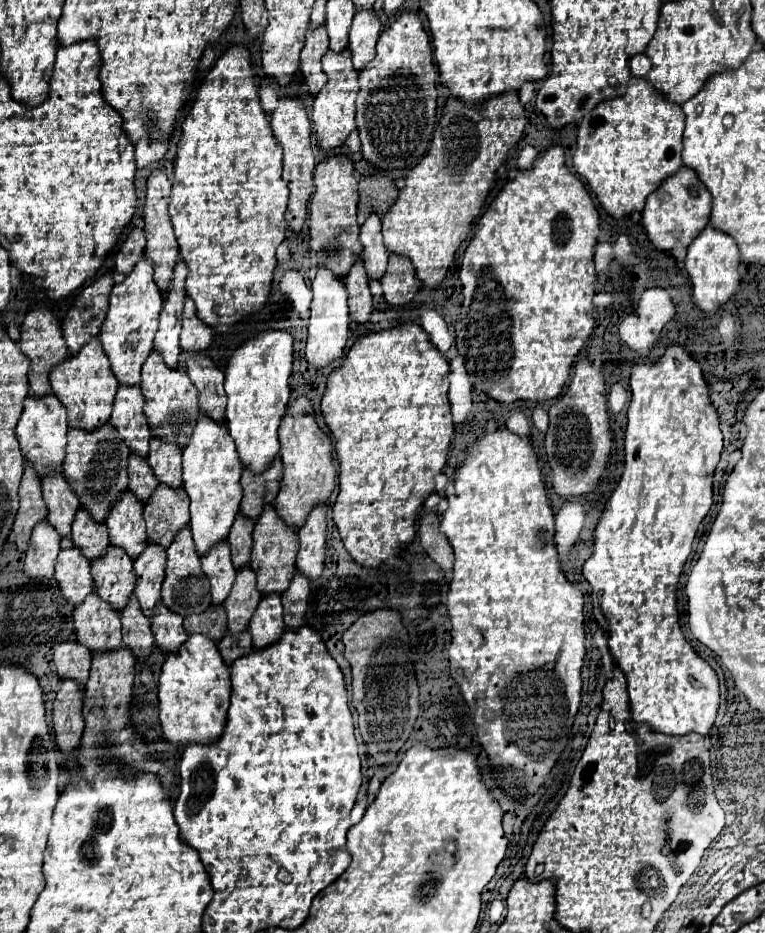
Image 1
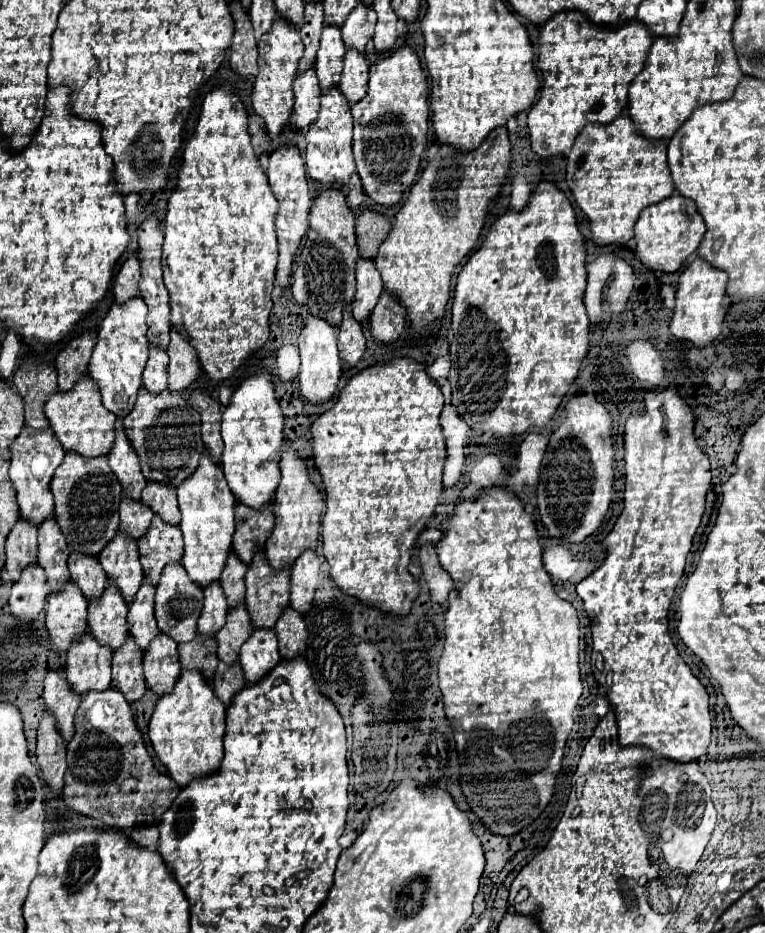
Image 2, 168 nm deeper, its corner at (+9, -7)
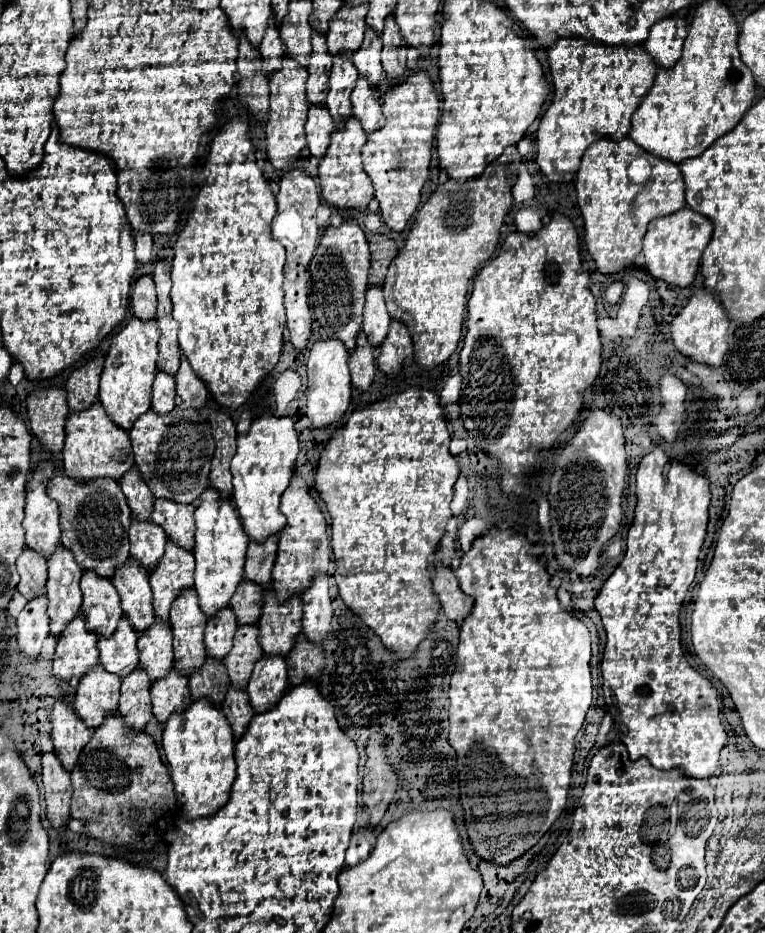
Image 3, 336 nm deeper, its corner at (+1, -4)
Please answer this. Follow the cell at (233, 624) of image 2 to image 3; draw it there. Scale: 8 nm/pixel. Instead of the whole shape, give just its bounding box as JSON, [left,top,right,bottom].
[224,626,262,688]

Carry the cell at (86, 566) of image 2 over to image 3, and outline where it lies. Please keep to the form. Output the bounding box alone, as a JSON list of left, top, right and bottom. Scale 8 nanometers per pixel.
[80,570,122,636]

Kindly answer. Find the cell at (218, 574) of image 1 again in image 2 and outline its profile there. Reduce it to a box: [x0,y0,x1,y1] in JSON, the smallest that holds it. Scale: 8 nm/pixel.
[198,583,228,637]

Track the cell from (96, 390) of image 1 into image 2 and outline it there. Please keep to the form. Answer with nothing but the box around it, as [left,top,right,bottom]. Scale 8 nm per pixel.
[44,375,116,457]

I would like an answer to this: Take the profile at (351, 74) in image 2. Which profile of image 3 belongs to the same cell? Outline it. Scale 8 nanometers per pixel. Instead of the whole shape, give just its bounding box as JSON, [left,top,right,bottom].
[350,74,384,134]

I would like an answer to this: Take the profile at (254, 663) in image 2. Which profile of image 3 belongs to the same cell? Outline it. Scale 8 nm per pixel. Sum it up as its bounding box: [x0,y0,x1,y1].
[246,654,286,712]

